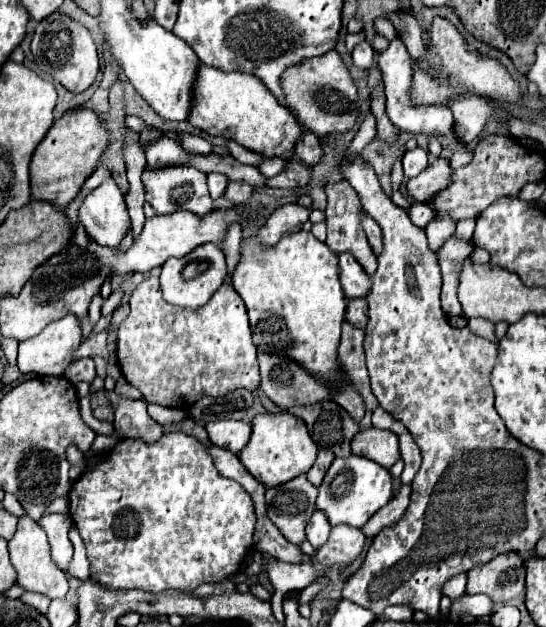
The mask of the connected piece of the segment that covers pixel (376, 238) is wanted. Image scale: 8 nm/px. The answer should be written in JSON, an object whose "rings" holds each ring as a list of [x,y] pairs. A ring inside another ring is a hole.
{"rings":[[[365,214],[365,216],[361,216],[361,226],[363,226],[363,230],[365,230],[367,238],[369,238],[369,244],[371,244],[373,252],[375,252],[375,254],[381,252],[383,242],[381,242],[381,228],[379,228],[379,224],[377,224],[371,216]]]}

